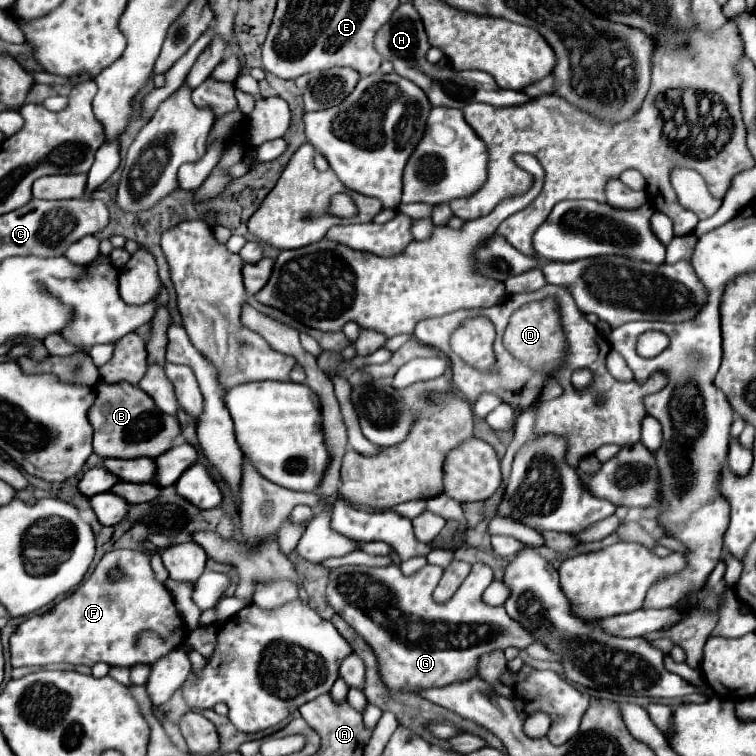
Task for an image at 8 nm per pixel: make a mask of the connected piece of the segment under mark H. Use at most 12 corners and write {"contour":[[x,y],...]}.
{"contour":[[413,3],[397,7],[375,47],[433,107],[529,101],[483,71],[429,63]]}

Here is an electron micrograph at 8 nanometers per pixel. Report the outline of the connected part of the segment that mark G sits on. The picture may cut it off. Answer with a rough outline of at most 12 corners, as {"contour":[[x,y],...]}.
{"contour":[[343,565],[329,605],[389,691],[477,675],[537,643],[481,601],[491,567],[433,601],[439,569]]}

